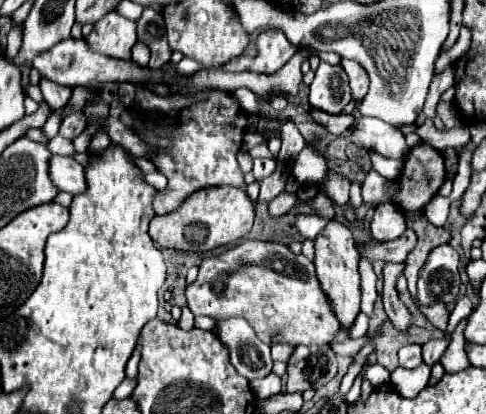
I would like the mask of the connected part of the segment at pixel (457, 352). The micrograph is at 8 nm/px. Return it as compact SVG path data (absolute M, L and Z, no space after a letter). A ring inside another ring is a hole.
M465 317L465 319L461 319L459 321L459 325L455 327L455 331L453 331L453 337L451 337L451 343L449 343L449 347L447 347L447 351L441 355L441 359L439 359L439 363L443 365L443 369L445 371L461 371L461 369L465 369L465 367L469 367L469 363L467 363L467 355L465 355L465 349L463 349L463 323L467 321L469 317Z

